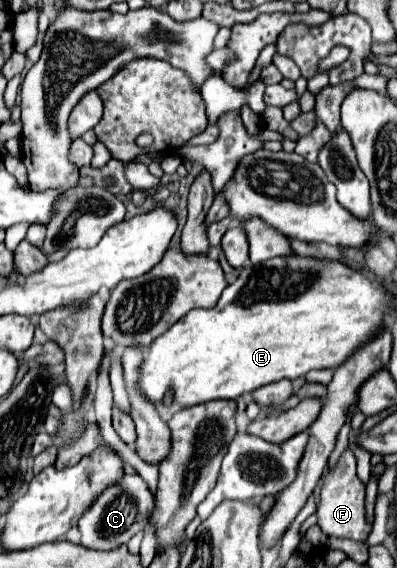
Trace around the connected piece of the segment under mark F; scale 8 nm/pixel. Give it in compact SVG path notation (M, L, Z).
M349 448L341 454L335 468L327 470L323 476L317 516L319 516L317 524L327 536L339 536L339 538L351 538L351 540L365 542L371 532L371 524L365 518L365 484L357 478L355 456Z

